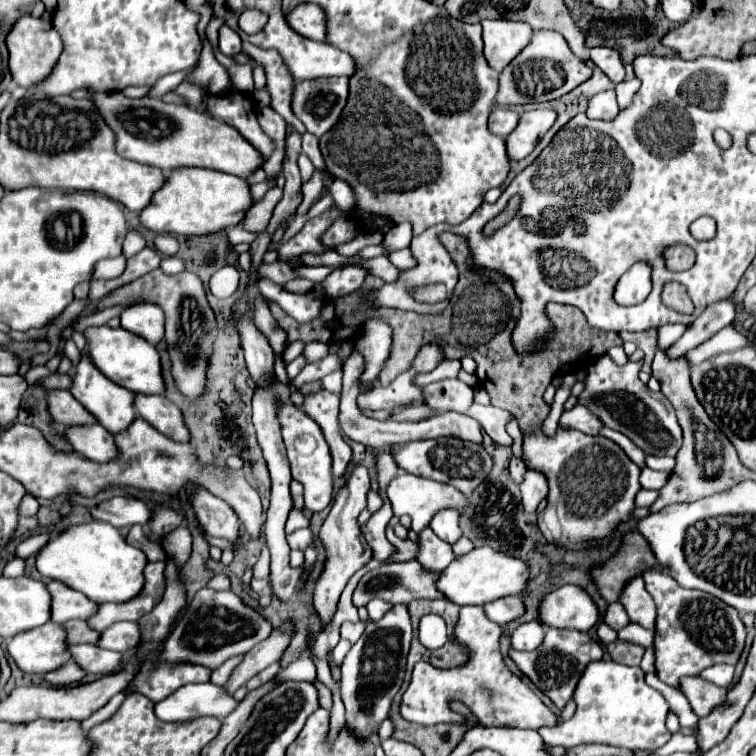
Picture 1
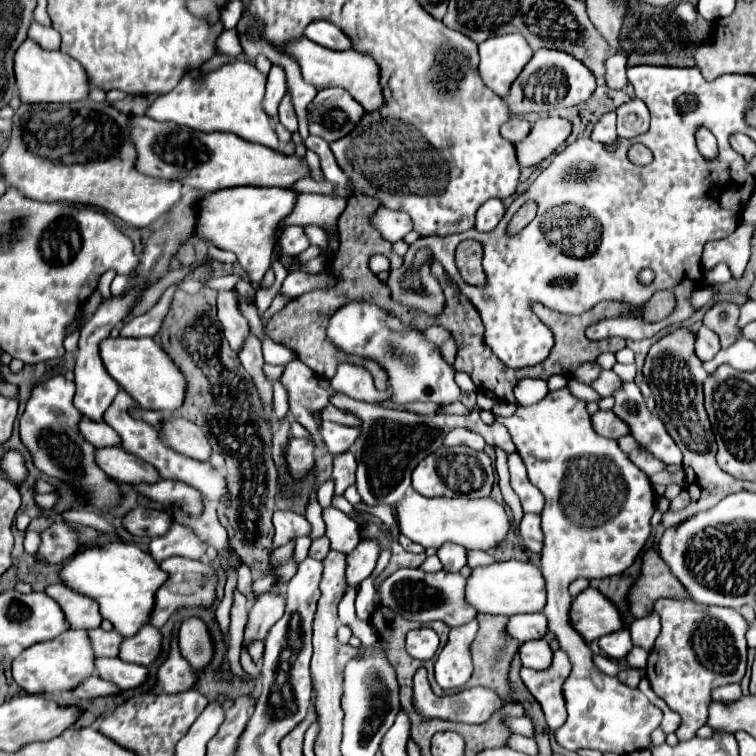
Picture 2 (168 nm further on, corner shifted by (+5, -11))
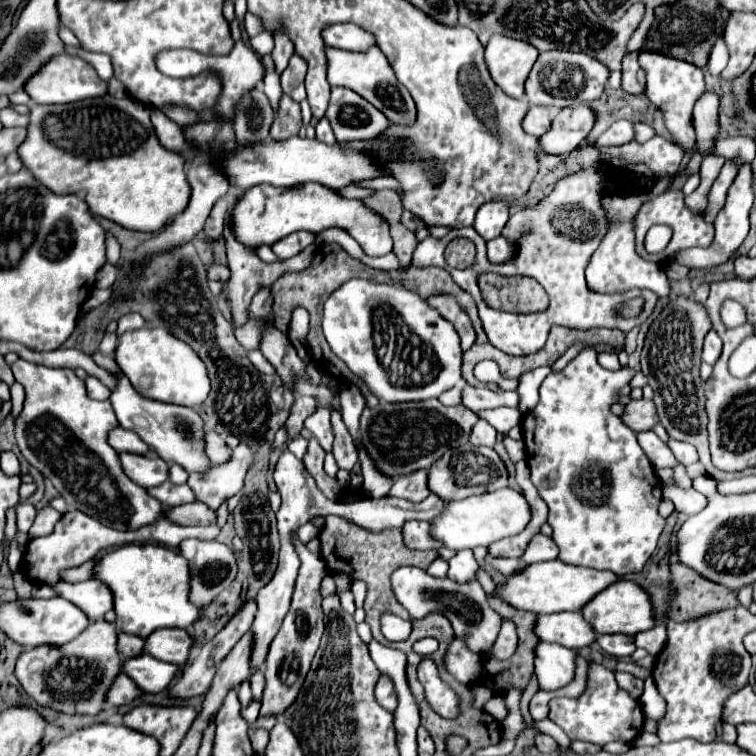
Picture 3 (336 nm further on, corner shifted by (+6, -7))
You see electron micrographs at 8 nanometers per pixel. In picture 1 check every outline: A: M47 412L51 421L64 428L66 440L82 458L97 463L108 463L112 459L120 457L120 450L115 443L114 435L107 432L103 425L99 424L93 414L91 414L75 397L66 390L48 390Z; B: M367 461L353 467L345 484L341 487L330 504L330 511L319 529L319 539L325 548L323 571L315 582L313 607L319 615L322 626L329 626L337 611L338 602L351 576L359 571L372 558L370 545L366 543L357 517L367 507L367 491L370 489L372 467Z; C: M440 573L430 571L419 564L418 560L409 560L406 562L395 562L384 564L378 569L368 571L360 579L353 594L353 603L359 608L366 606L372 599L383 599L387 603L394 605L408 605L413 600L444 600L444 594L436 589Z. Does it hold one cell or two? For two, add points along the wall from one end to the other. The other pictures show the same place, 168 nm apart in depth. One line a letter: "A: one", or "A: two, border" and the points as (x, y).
A: two, border (98, 422), (81, 425), (64, 428)
B: one
C: one

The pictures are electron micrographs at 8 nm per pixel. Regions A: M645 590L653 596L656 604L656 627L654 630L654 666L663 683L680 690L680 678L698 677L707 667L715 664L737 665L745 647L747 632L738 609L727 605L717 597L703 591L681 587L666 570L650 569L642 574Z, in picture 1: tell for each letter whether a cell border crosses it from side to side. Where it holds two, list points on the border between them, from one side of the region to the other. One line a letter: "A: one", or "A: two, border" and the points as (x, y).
A: one

